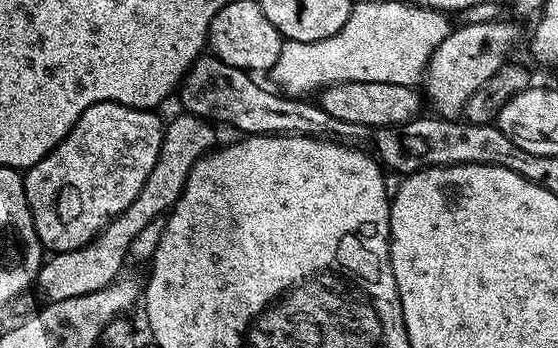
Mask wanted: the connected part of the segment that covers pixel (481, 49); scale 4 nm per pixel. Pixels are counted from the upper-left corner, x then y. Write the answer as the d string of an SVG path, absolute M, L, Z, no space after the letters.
M469 23L450 30L434 52L423 76L423 95L441 117L457 117L464 112L475 89L484 87L500 67L510 62L517 43L517 27L513 23Z

